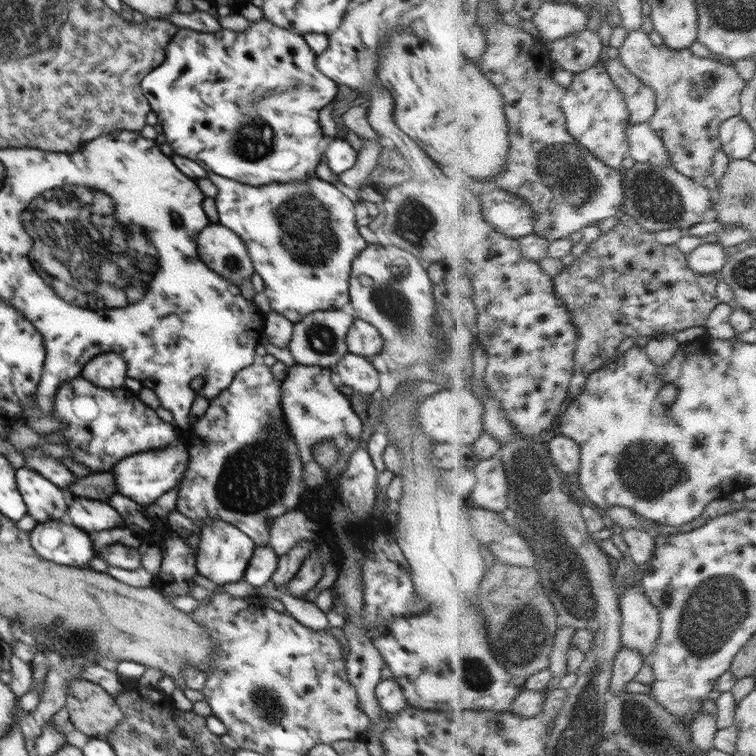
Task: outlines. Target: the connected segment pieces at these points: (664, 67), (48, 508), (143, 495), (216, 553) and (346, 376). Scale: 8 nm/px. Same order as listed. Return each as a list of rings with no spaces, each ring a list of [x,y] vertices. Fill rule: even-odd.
[[[643,29],[630,31],[621,48],[620,57],[632,72],[658,92],[658,110],[651,123],[665,140],[666,148],[674,160],[674,167],[693,179],[713,174],[714,156],[718,149],[723,147],[721,127],[732,117],[743,114],[743,92],[747,87],[747,80],[739,74],[737,66],[722,64],[714,58],[697,56],[690,48],[676,50],[665,43],[655,46],[650,33]]]
[[[26,466],[16,470],[15,478],[32,518],[37,522],[66,519],[69,499],[64,490]]]
[[[181,442],[168,444],[166,447],[139,452],[124,457],[118,461],[112,470],[116,493],[122,494],[137,502],[138,505],[152,504],[162,494],[182,481],[184,471],[190,463],[190,450],[188,444]]]
[[[208,520],[208,524],[203,527],[198,543],[195,560],[197,570],[200,575],[212,580],[217,585],[240,582],[255,547],[253,540],[236,526],[222,522],[222,520]]]
[[[346,353],[334,366],[341,381],[356,392],[373,393],[379,387],[378,371],[366,357]]]

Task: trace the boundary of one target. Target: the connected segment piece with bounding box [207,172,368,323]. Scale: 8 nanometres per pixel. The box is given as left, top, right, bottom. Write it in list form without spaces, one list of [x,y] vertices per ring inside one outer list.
[[[208,173],[218,187],[216,208],[218,223],[234,230],[244,242],[255,272],[264,280],[265,295],[272,311],[282,313],[290,322],[300,322],[306,314],[323,310],[342,309],[349,303],[349,275],[356,256],[367,246],[357,232],[355,209],[332,183],[314,176],[306,182],[272,182],[260,188],[238,184],[224,176]]]

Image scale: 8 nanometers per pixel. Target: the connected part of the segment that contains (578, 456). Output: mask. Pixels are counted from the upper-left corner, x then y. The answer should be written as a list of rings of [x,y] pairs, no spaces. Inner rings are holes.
[[[557,433],[548,438],[550,451],[556,465],[567,474],[580,472],[583,463],[582,446],[572,437]]]

